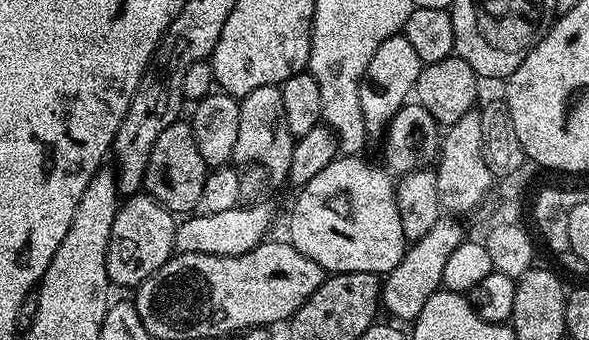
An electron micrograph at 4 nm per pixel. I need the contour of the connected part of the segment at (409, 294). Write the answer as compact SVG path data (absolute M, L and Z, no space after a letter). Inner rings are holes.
M440 215L426 235L421 235L419 241L408 244L401 263L397 263L397 267L393 267L393 271L382 278L381 305L385 313L391 316L388 318L399 323L413 323L417 315L421 315L421 307L425 307L429 295L439 292L445 275L445 262L449 260L452 251L465 240L462 227L455 221L458 220L454 216Z

